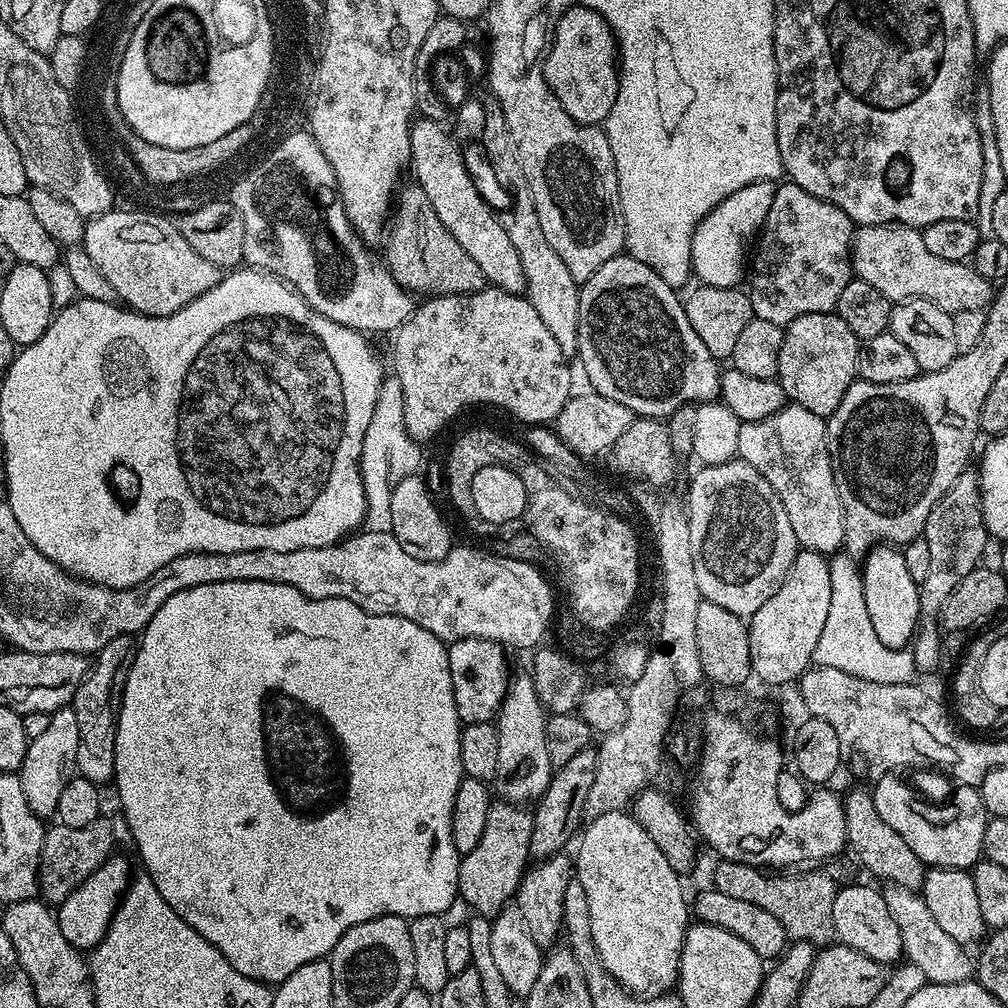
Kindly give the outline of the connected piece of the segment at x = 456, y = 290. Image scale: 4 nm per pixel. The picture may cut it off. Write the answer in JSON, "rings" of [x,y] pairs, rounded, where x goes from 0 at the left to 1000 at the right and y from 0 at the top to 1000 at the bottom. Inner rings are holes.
{"rings":[[[416,183],[398,186],[395,190],[395,201],[387,218],[387,233],[384,235],[385,258],[383,265],[390,276],[410,293],[448,294],[473,290],[482,285],[478,264],[454,244],[454,236],[435,220],[431,204],[423,196]],[[389,234],[389,235],[388,235]]]}

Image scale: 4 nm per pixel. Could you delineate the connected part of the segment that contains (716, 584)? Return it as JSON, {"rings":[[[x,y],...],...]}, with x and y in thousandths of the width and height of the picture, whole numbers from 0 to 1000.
{"rings":[[[727,454],[719,460],[703,460],[693,466],[695,468],[683,484],[681,495],[692,585],[697,594],[708,597],[708,601],[717,601],[724,605],[724,609],[748,608],[768,593],[790,553],[792,541],[784,514],[780,514],[780,506],[772,490],[764,486],[764,478],[760,478],[760,474],[756,474],[756,470],[738,456]]]}

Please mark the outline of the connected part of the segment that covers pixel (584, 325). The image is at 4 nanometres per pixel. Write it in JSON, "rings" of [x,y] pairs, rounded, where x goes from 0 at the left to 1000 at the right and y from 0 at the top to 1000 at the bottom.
{"rings":[[[616,252],[605,256],[605,260],[601,260],[601,264],[593,264],[593,268],[589,268],[589,272],[585,272],[583,278],[575,282],[575,295],[573,296],[573,343],[571,344],[571,353],[575,361],[579,364],[579,369],[583,372],[586,384],[595,393],[605,395],[609,399],[617,399],[617,403],[621,403],[628,411],[635,415],[662,415],[671,410],[673,398],[671,393],[675,393],[679,389],[679,384],[683,381],[683,389],[687,393],[694,393],[690,395],[706,395],[711,392],[714,384],[714,369],[708,367],[705,369],[702,364],[708,361],[708,355],[704,351],[704,347],[700,347],[696,335],[692,335],[692,331],[688,331],[688,323],[685,323],[685,315],[681,315],[681,308],[677,301],[672,287],[667,286],[661,280],[657,280],[657,276],[653,276],[653,272],[649,268],[645,268],[645,264],[641,264],[637,260],[630,258],[627,254]]]}

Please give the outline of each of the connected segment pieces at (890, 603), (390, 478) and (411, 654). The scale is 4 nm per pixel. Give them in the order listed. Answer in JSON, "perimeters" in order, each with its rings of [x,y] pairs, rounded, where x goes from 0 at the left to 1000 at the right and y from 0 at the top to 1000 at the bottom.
{"perimeters":[[[[870,542],[856,553],[855,570],[857,572],[857,588],[859,589],[859,606],[863,608],[863,618],[871,633],[884,643],[901,643],[906,638],[909,624],[913,617],[913,580],[903,573],[899,565],[899,554],[896,547],[889,542]]],[[[391,371],[382,372],[375,399],[371,403],[371,415],[367,415],[367,423],[363,423],[363,435],[359,435],[357,451],[359,482],[363,490],[361,520],[364,527],[388,528],[387,490],[391,490],[391,482],[395,482],[399,474],[414,471],[418,467],[417,444],[418,441],[403,427],[399,379]]],[[[212,577],[208,581],[192,581],[188,585],[173,589],[173,593],[165,593],[165,597],[161,597],[157,604],[157,609],[149,613],[138,632],[133,661],[125,673],[125,681],[119,693],[119,707],[115,710],[113,779],[115,778],[115,790],[119,793],[119,802],[123,805],[123,813],[127,816],[127,825],[135,836],[135,845],[139,848],[140,855],[143,856],[142,864],[153,875],[153,879],[157,879],[157,887],[165,891],[165,899],[169,899],[169,903],[173,903],[173,907],[177,907],[177,911],[181,911],[181,915],[185,915],[189,924],[195,925],[197,929],[204,931],[204,935],[211,937],[236,966],[273,978],[288,970],[288,966],[292,966],[296,958],[322,951],[335,931],[339,931],[343,923],[359,915],[367,915],[376,909],[436,909],[443,903],[446,895],[454,892],[454,863],[458,850],[450,839],[448,809],[450,788],[454,788],[454,780],[461,771],[456,743],[457,725],[458,719],[450,696],[450,677],[446,677],[444,639],[427,629],[427,625],[419,625],[415,617],[407,617],[407,613],[398,611],[364,607],[351,601],[351,597],[343,597],[343,593],[313,595],[300,589],[300,585],[292,585],[292,581],[284,581],[280,577]]]]}

